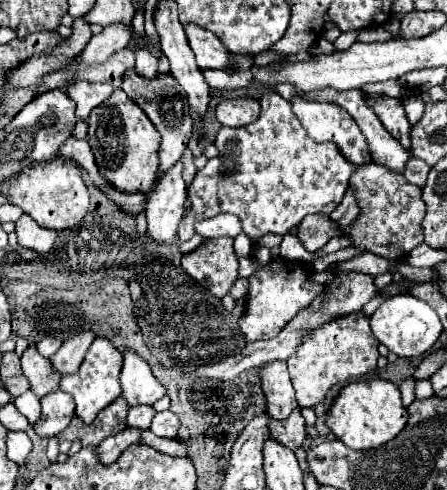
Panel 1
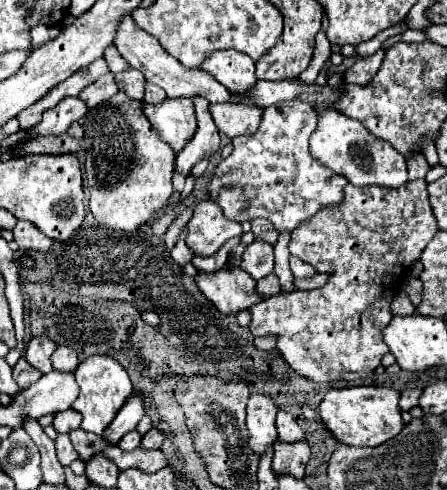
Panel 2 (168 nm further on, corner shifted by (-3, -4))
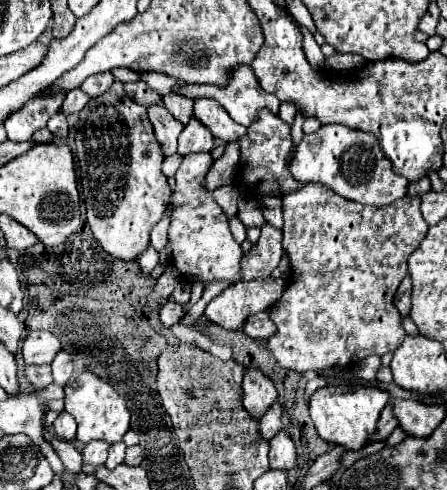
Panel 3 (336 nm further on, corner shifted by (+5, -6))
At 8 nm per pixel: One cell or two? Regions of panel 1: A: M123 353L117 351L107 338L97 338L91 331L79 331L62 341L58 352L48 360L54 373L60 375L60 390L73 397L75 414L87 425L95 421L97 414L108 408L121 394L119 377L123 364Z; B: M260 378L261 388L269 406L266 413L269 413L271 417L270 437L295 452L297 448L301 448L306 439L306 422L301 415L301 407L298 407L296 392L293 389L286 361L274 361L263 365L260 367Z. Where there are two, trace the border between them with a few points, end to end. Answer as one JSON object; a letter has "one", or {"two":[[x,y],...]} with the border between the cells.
{"A":{"two":[[95,336],[86,350],[77,371],[61,377]]},"B":{"two":[[298,407],[283,420],[271,418]]}}

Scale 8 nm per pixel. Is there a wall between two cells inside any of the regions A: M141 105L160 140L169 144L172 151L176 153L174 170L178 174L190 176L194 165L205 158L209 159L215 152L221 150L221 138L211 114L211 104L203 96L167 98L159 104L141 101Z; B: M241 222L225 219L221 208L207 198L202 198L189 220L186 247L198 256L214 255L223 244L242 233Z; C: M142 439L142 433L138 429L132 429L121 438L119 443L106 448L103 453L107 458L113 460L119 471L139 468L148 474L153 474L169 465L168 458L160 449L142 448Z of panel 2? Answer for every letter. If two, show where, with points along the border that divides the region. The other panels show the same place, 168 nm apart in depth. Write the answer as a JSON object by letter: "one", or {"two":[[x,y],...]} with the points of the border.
{"A":{"two":[[191,97],[196,118],[196,129],[177,155]]},"B":"one","C":{"two":[[118,443],[117,445],[121,449],[126,450],[134,449],[141,445]]}}

